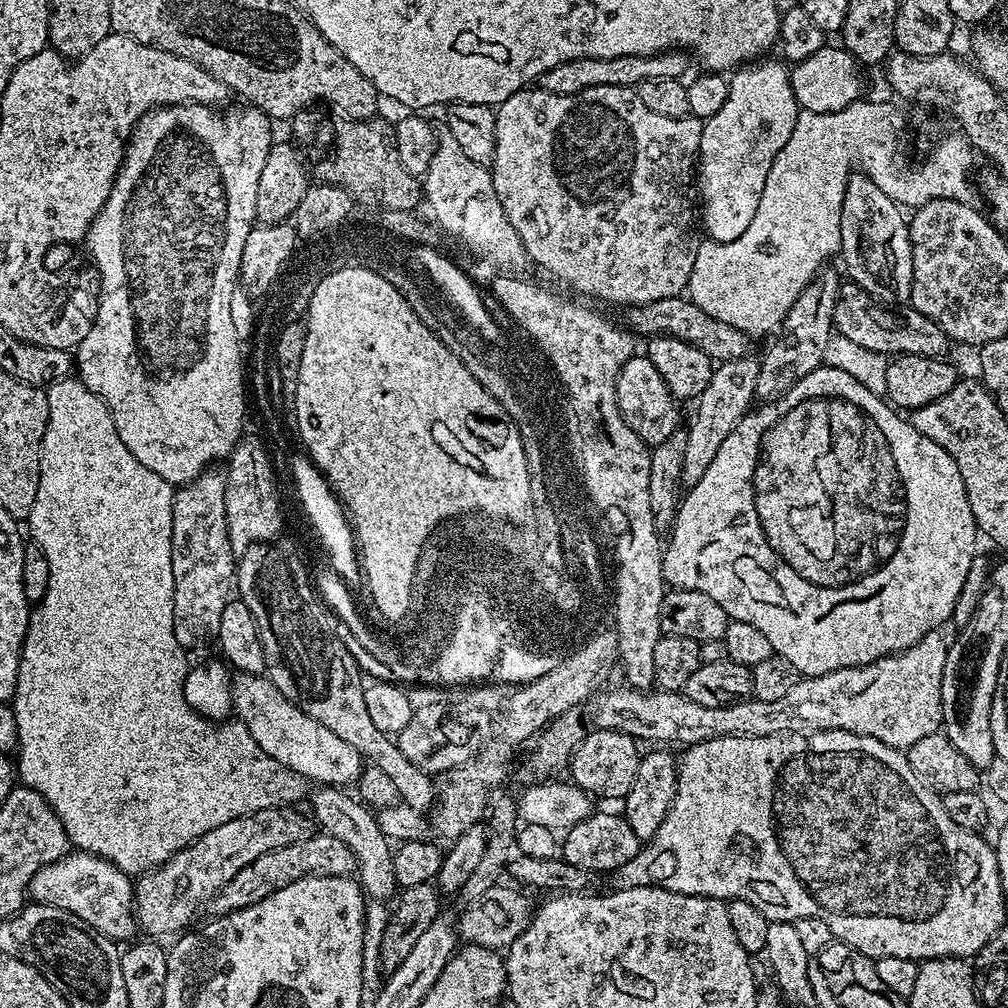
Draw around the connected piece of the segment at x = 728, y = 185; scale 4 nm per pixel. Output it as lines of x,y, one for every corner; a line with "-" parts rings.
760,58
755,62
749,62
743,66
737,67
731,73
728,83
728,93
726,94
725,101
719,107
718,112
714,113
708,119
705,119
700,126
700,146
698,149
698,159
694,164
694,172
696,168
696,188
700,191
700,220
704,223
704,232
709,241
717,244
725,244
731,240
736,240
742,234
742,230
746,230
748,219
752,216
752,209
756,202
758,189
764,179
766,165
771,161
772,157
776,155
776,151
784,144
784,138
788,134
788,129
792,126
792,121
798,115
798,105
795,96
791,90
789,82
789,69
785,67
779,59
771,58
772,60
764,60
768,58

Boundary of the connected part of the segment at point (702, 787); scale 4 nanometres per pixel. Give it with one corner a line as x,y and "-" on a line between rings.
808,730
805,732
777,732
775,736
718,736
713,740
706,740
701,744
694,744
683,749
684,757
678,760
678,775
674,780
674,791
670,796
670,803
667,811
660,817
660,825
656,827
653,836
647,837
646,843
639,848
634,854
634,858
630,858
630,862
626,862
611,877
613,889
617,888
665,888
671,892
678,894
686,894
687,896
709,896
712,900
741,900
742,902
750,902
750,906
757,908
769,922
793,922
796,919
818,918
822,922
826,922
826,926
832,932
833,937
839,943
846,944
862,955
875,958
877,956
889,956
890,958
906,958
913,962
923,962
926,960
938,960
941,956
951,956
953,958
975,957
976,951
982,946
982,942
987,936
996,929
1000,923
1006,919
1004,912
1004,902
1000,891
1000,878
995,874
995,865
990,859
990,848
986,843
983,844
975,835
975,831
967,828
959,828
954,822
950,822
950,818
946,818
939,807
930,805
924,801
925,793
914,783
911,776
906,771
906,760
897,749
892,748
889,744
878,742
869,736
859,736
853,732
846,730

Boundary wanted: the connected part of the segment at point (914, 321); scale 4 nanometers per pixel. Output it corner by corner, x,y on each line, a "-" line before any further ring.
844,282
844,285
836,292
836,301
832,304
832,324
839,335
850,338
850,342
858,342
858,346
866,346
866,350
874,350
881,354
899,354
901,356
935,356
937,358
945,355
944,351
950,347
948,335
938,327
932,320
918,314
917,312
909,311
908,316
903,316
900,312
895,312
892,308
884,308
883,303
870,302
870,297
867,292
861,292
857,284

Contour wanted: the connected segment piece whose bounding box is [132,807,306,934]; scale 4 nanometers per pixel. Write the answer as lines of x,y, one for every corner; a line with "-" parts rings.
283,807
254,810
212,827
135,879
137,882
132,888
135,923
150,934
181,931
185,927
183,924
192,916
192,907
210,892
215,893
229,870
252,862
258,854
266,854
266,850
290,846
290,842
298,842
305,835
303,818

